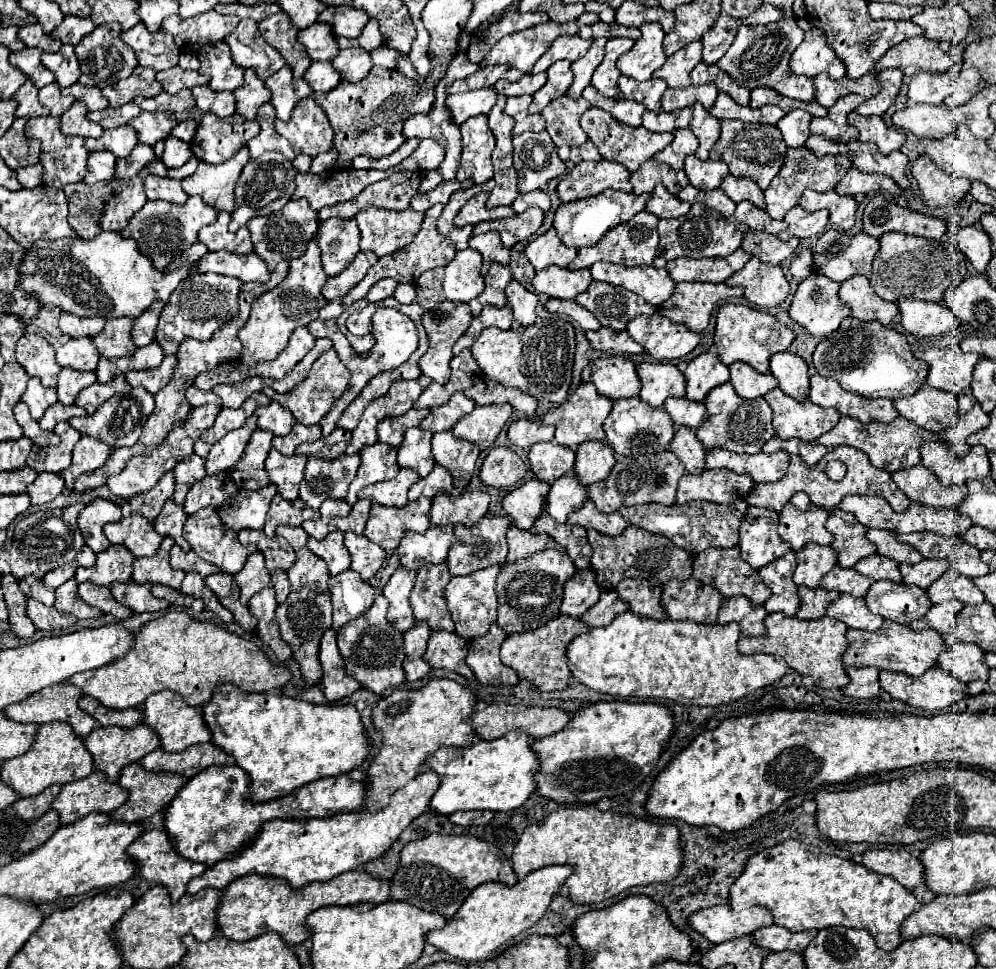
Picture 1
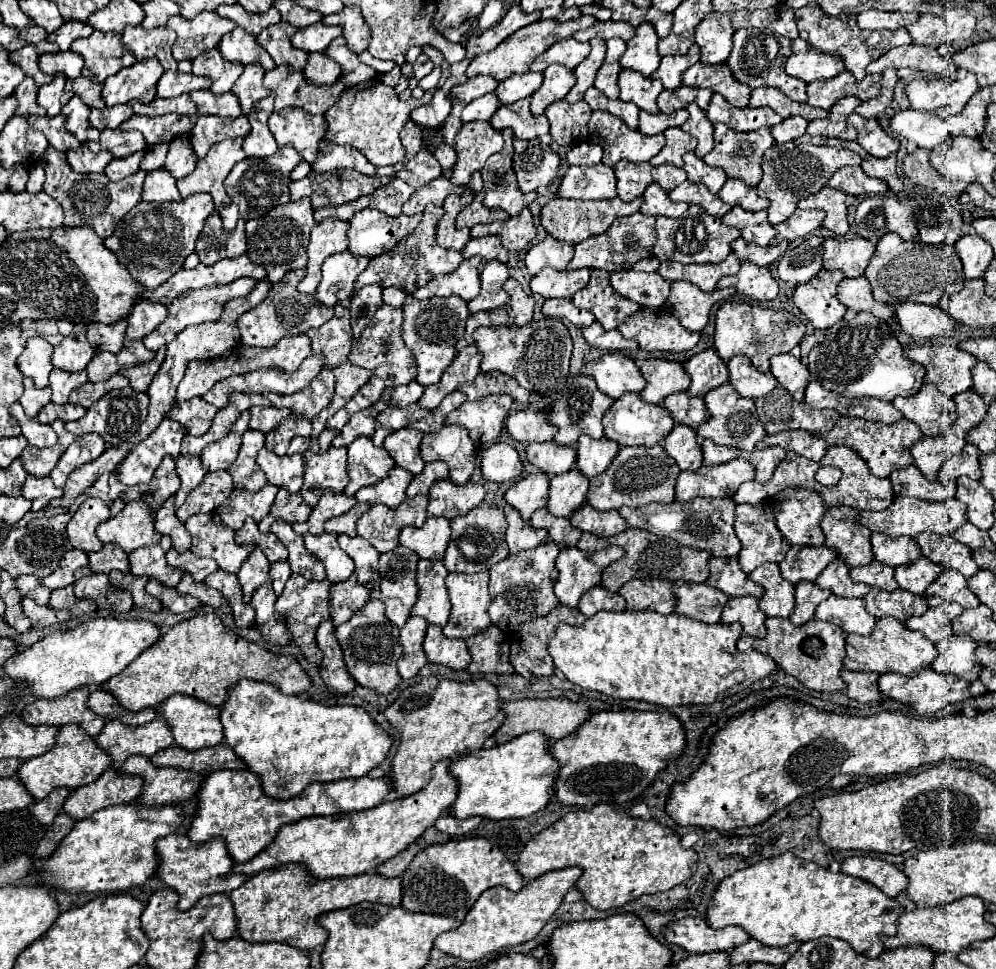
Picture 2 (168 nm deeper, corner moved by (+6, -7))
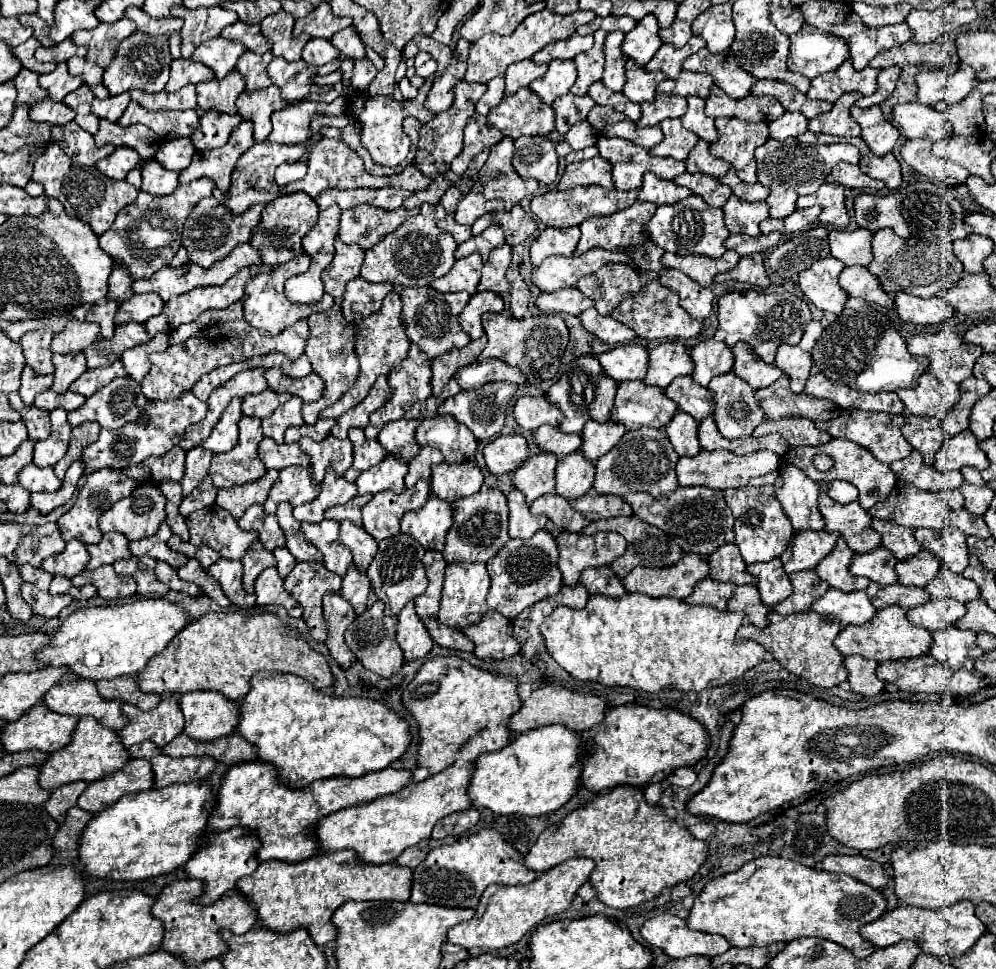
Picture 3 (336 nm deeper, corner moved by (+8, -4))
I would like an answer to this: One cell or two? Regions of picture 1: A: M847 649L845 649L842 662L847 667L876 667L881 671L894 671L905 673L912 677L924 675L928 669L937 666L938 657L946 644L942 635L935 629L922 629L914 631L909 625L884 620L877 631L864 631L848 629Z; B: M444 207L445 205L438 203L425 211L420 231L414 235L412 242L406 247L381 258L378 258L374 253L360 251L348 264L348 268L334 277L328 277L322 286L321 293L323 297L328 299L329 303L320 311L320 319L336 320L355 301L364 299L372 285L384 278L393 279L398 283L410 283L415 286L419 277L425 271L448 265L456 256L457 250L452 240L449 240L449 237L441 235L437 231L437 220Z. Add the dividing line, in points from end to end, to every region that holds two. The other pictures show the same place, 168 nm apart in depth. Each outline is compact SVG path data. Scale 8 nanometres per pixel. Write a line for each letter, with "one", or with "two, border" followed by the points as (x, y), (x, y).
A: one
B: two, border (378, 258), (357, 284), (341, 296), (337, 296), (329, 301)

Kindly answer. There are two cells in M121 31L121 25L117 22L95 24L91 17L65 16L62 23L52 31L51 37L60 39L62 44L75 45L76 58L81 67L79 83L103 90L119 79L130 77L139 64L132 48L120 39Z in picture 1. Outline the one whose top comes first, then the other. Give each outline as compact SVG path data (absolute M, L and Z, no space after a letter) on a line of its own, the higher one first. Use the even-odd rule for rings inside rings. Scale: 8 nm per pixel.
M65 16L62 23L52 31L51 37L60 39L62 44L77 45L90 33L97 24L91 19L91 17L77 17L77 16Z
M117 22L97 24L94 30L82 37L82 40L77 43L75 53L81 67L79 83L86 87L103 90L107 85L112 85L119 79L131 76L132 71L139 63L132 48L120 39L121 31L121 25Z

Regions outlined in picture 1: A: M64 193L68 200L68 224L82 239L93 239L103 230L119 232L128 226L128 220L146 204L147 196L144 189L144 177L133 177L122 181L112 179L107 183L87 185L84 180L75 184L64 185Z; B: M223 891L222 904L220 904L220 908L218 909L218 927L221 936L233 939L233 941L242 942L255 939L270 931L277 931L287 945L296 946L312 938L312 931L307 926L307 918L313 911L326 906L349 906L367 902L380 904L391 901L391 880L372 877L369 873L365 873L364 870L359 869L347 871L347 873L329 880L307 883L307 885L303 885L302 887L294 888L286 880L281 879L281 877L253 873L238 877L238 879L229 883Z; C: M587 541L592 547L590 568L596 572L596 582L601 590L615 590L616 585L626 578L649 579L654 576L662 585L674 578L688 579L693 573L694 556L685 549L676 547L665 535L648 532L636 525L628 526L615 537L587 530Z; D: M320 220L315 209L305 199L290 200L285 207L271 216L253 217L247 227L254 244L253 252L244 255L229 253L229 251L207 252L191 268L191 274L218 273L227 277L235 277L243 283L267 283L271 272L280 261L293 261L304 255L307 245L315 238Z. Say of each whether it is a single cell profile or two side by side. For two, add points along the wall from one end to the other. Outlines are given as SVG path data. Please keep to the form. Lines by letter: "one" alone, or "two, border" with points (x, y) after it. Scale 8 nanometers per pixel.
A: one
B: one
C: one
D: two, border (253, 252), (263, 261), (270, 272)

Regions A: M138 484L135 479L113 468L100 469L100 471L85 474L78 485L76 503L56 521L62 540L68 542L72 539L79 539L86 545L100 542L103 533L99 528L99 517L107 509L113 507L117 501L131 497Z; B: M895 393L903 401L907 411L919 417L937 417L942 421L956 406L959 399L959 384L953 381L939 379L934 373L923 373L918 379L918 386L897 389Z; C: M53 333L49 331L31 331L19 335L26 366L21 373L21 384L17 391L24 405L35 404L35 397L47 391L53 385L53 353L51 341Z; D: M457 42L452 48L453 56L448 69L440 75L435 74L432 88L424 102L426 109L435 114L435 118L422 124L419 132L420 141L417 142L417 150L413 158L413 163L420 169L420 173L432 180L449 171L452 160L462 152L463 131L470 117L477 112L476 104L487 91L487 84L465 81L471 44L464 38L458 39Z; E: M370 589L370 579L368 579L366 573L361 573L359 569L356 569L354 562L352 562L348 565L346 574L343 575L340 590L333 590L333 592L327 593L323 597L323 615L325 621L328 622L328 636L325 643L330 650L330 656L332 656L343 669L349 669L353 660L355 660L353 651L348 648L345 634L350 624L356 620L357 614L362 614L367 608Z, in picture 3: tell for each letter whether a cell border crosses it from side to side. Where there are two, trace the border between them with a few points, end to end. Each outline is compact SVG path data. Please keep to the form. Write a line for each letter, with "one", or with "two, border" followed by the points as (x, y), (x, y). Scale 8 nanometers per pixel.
A: one
B: one
C: two, border (26, 364), (39, 374), (52, 374)
D: two, border (464, 80), (461, 80), (453, 88), (454, 96), (451, 105), (435, 114)
E: two, border (339, 590), (349, 602), (356, 614)

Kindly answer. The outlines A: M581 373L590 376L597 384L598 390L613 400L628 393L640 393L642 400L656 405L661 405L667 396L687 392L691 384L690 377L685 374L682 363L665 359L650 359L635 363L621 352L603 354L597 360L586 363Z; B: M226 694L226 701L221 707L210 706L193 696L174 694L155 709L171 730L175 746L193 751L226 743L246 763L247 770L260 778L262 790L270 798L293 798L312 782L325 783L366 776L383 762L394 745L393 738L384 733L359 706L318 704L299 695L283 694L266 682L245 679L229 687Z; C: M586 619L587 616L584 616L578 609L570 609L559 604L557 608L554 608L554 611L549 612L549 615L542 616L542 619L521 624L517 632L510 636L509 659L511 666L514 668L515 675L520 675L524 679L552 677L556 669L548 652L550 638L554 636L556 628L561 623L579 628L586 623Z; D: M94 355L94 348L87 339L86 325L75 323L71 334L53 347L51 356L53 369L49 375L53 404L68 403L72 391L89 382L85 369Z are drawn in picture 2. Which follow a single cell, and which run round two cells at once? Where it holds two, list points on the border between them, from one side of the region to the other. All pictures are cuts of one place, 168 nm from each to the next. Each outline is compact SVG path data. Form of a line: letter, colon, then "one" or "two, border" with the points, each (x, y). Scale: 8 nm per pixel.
A: two, border (638, 363), (638, 371), (644, 380), (641, 392)
B: two, border (219, 707), (218, 719), (222, 728), (223, 742)
C: one
D: two, border (53, 368), (57, 367), (71, 372), (84, 369)

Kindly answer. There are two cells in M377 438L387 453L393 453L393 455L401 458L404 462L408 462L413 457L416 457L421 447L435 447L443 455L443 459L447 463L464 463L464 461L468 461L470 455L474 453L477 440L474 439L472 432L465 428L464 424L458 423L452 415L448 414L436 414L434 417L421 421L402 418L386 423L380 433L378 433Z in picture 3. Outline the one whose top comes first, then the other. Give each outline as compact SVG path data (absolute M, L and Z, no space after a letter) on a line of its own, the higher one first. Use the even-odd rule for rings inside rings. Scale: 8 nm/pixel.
M436 414L419 422L415 432L417 445L435 447L447 463L464 463L474 453L476 440L472 432L452 415Z
M398 419L386 423L378 433L378 442L386 449L387 453L401 458L408 462L420 452L420 445L417 445L415 432L419 425L416 419Z

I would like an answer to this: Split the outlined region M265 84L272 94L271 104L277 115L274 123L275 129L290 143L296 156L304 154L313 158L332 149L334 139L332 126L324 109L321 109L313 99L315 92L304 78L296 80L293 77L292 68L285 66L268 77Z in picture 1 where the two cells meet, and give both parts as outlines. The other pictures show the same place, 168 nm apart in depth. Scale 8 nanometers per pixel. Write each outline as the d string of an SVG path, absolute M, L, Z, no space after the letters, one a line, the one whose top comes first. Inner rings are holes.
M282 67L274 75L265 81L266 87L272 94L271 104L275 108L277 118L281 121L289 121L292 111L296 108L298 101L315 96L312 87L304 78L293 77L292 68Z
M307 97L298 101L289 121L276 118L276 131L290 143L294 154L316 157L333 147L334 133L324 109Z

